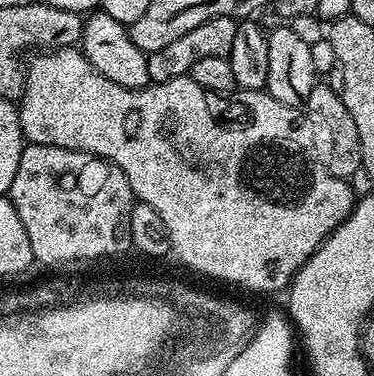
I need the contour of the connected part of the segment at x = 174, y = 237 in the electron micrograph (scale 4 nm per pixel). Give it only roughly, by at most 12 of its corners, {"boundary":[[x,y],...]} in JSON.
{"boundary":[[26,63],[24,139],[96,154],[189,269],[286,291],[351,215],[302,109]]}

